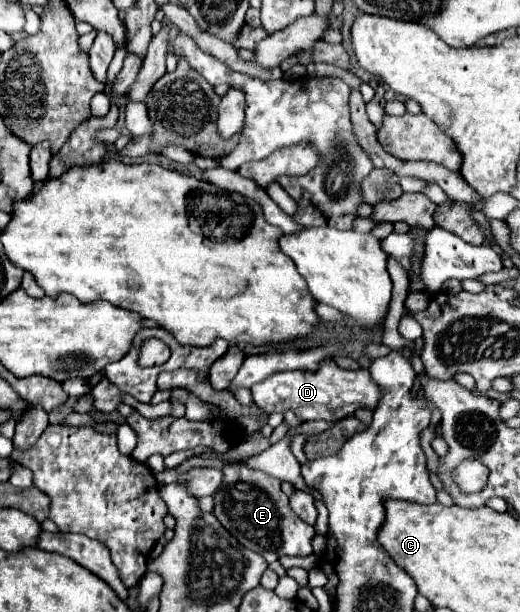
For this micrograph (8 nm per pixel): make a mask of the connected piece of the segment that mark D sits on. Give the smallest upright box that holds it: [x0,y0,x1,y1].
[252,359,382,421]

